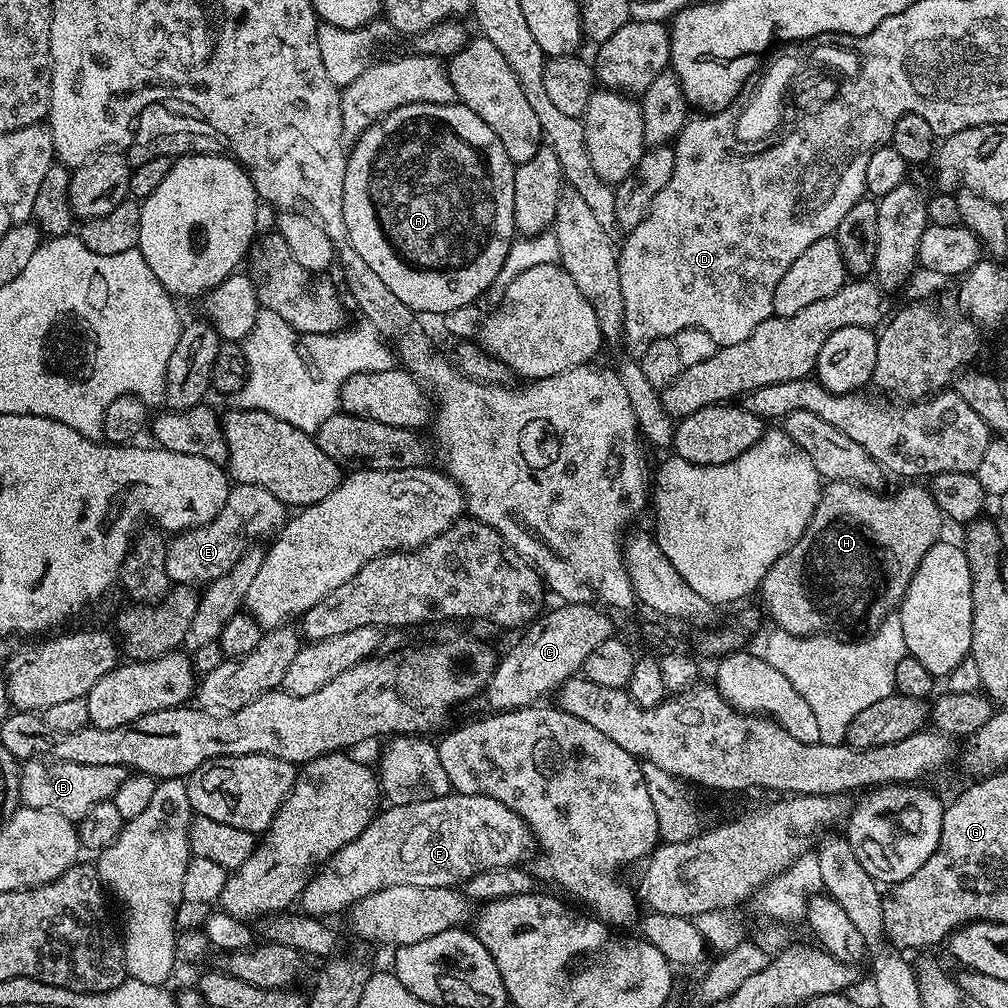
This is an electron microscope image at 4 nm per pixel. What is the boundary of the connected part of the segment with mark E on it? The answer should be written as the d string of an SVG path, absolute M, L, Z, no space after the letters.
M236 484L229 487L222 510L209 524L190 528L167 541L166 574L169 581L173 585L207 586L214 580L220 580L263 536L271 537L284 527L284 512L285 504L274 498L270 490L262 490L262 486Z

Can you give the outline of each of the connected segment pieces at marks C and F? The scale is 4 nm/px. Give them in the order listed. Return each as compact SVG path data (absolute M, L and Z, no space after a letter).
M596 604L559 605L552 613L541 615L523 629L520 641L503 654L494 672L487 677L489 709L513 712L516 708L530 708L541 703L543 696L551 697L571 676L583 669L590 650L613 639L612 620L603 607Z
M456 792L406 806L394 804L377 814L370 826L366 826L366 830L362 830L358 838L354 838L354 842L342 846L342 850L328 857L321 867L325 868L321 872L319 869L309 879L298 904L299 907L304 907L301 908L303 915L329 918L328 916L336 916L339 912L347 913L352 905L357 904L362 898L390 886L455 889L484 871L508 869L519 865L522 862L519 860L527 861L531 848L534 848L534 837L528 823L518 814L514 814L510 806L498 802L498 798Z

